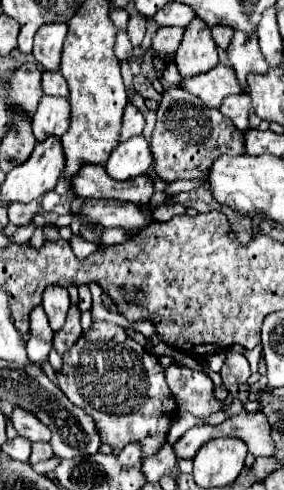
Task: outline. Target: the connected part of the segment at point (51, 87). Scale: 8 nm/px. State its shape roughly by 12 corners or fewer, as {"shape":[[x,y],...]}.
{"shape":[[42,72],[42,90],[52,96],[68,96],[60,72]]}

